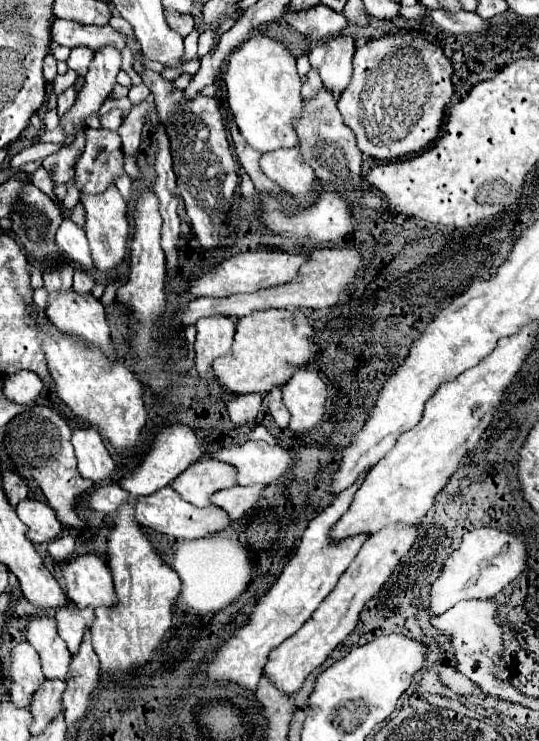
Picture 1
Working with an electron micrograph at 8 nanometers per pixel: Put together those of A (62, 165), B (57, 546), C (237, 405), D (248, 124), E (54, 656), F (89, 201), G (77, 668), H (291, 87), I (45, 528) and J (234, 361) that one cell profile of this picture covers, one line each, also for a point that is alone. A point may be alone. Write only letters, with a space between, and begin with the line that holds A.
A
B
C
D H
E
F
G
I
J

